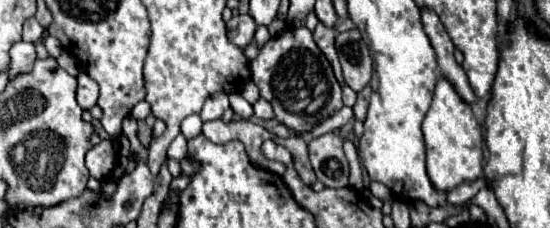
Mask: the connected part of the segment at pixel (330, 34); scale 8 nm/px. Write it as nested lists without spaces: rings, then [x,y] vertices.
[[[318,23],[318,27],[314,29],[314,41],[316,41],[316,45],[322,49],[322,53],[328,57],[328,61],[332,63],[334,73],[336,73],[340,85],[344,85],[342,71],[340,71],[340,63],[338,63],[338,53],[336,53],[336,47],[334,47],[334,41],[336,41],[336,29]]]

